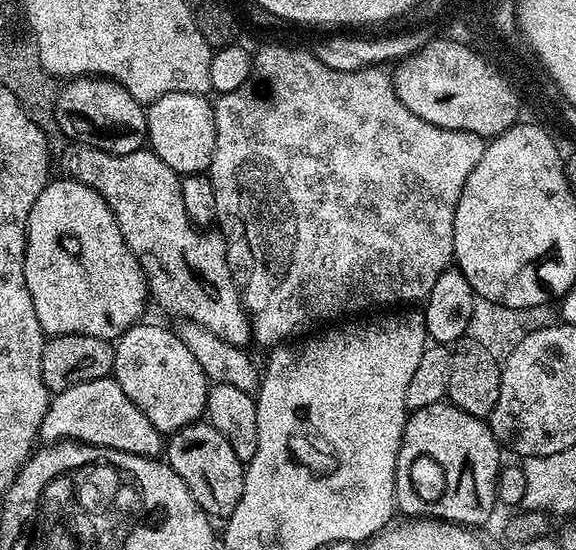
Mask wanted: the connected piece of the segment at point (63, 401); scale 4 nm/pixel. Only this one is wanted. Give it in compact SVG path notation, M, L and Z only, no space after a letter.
M111 377L82 381L82 385L74 385L65 391L55 392L51 396L46 409L46 417L42 417L39 438L45 444L65 441L89 443L95 447L118 449L122 453L134 453L135 455L147 455L149 457L159 456L162 451L160 431L154 429L154 425L150 425L146 413L142 413L142 409L138 409L138 405L134 405L134 401L130 401L130 397L126 397L126 393L122 393L122 385L118 385L116 380Z

